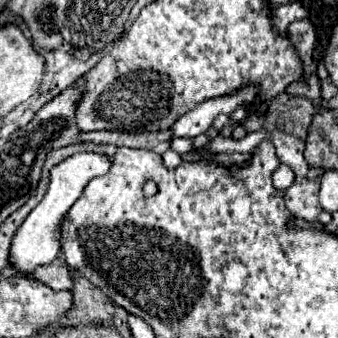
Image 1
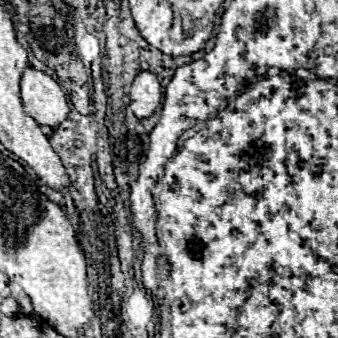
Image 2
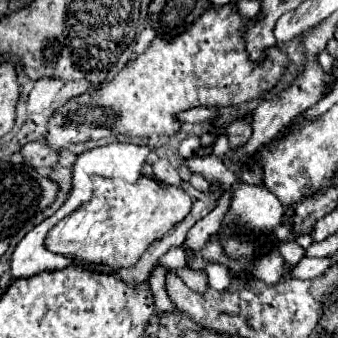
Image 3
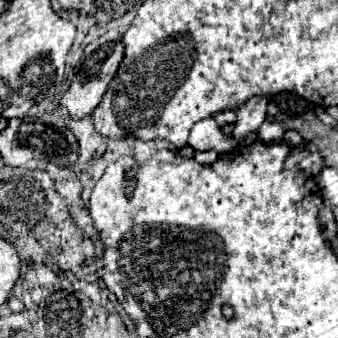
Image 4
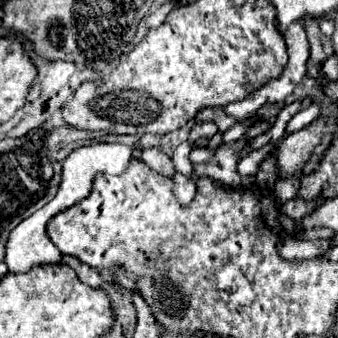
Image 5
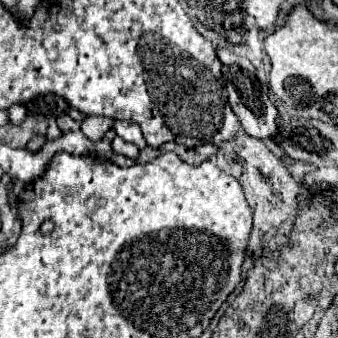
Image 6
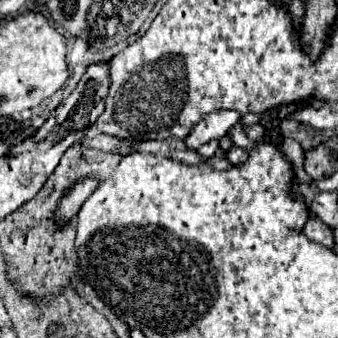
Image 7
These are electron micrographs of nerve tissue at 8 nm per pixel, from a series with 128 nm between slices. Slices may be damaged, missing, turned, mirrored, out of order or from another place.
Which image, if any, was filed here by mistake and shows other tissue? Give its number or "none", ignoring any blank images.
2

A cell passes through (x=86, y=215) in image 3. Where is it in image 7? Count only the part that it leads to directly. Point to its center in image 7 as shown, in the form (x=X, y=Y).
(x=213, y=265)

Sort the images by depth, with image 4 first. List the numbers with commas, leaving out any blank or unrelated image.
4, 6, 7, 1, 5, 3

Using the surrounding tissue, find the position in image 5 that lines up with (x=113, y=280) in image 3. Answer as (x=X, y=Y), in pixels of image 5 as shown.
(x=103, y=272)

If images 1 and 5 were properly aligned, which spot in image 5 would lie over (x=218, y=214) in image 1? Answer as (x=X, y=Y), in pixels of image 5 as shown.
(x=225, y=221)

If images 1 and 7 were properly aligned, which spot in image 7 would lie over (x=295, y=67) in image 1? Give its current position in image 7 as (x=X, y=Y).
(x=308, y=81)

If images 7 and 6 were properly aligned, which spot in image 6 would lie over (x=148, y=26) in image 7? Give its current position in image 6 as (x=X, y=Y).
(x=188, y=30)

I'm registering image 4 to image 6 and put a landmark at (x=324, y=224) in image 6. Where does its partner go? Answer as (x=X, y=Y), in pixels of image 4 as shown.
(x=12, y=220)

